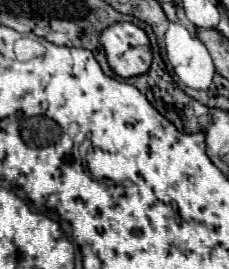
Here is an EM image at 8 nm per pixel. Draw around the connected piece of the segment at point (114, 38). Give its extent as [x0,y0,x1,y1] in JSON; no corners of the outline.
[100,22,152,78]

